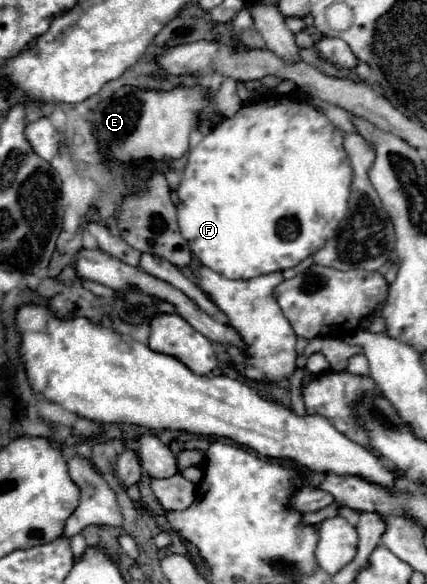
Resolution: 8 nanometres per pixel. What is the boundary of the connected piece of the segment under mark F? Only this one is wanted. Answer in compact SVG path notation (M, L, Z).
M235 80L221 84L215 94L215 106L225 116L225 122L217 124L189 152L177 190L179 230L195 258L225 278L255 278L293 268L319 250L325 240L333 238L337 224L347 216L351 166L341 144L341 132L317 108L289 96L269 96L243 106Z

